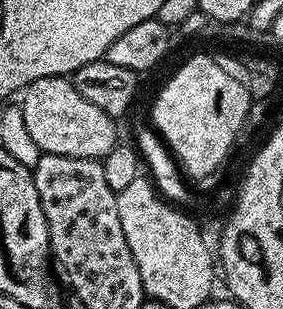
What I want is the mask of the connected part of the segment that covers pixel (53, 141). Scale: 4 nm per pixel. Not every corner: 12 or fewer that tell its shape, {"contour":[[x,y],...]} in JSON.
{"contour":[[67,76],[21,94],[25,129],[44,154],[101,160],[116,119]]}

